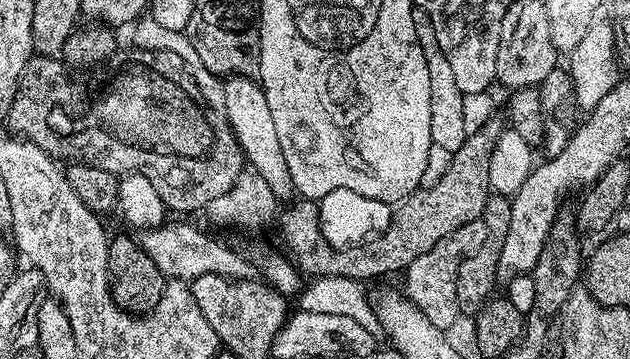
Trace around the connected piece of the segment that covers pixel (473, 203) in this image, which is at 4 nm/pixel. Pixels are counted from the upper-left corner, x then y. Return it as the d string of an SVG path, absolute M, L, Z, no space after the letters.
M484 119L468 135L461 150L451 153L449 166L436 184L426 185L412 196L406 196L392 211L388 228L356 247L336 250L325 240L319 225L318 207L292 203L287 206L292 208L283 208L278 213L277 225L279 224L279 236L287 247L286 255L307 278L340 276L368 282L367 280L375 280L386 272L402 273L413 262L413 258L425 254L425 250L433 250L433 246L437 246L441 238L482 217L489 195L489 154L505 128L502 119L495 119Z

